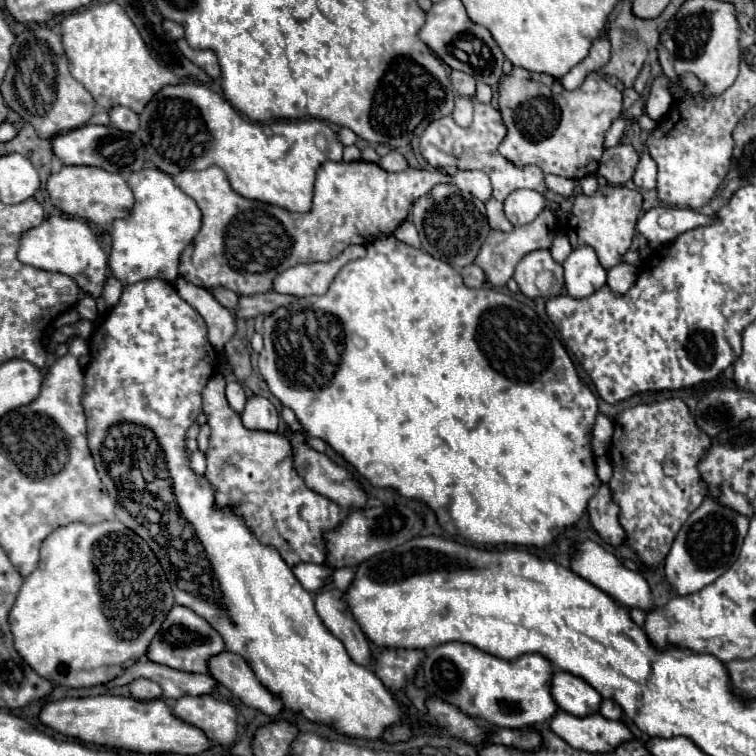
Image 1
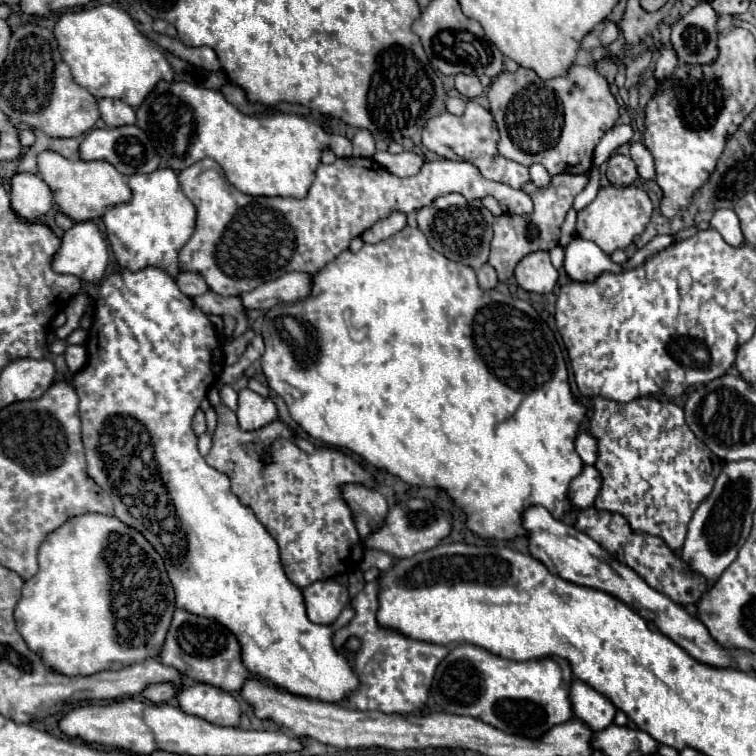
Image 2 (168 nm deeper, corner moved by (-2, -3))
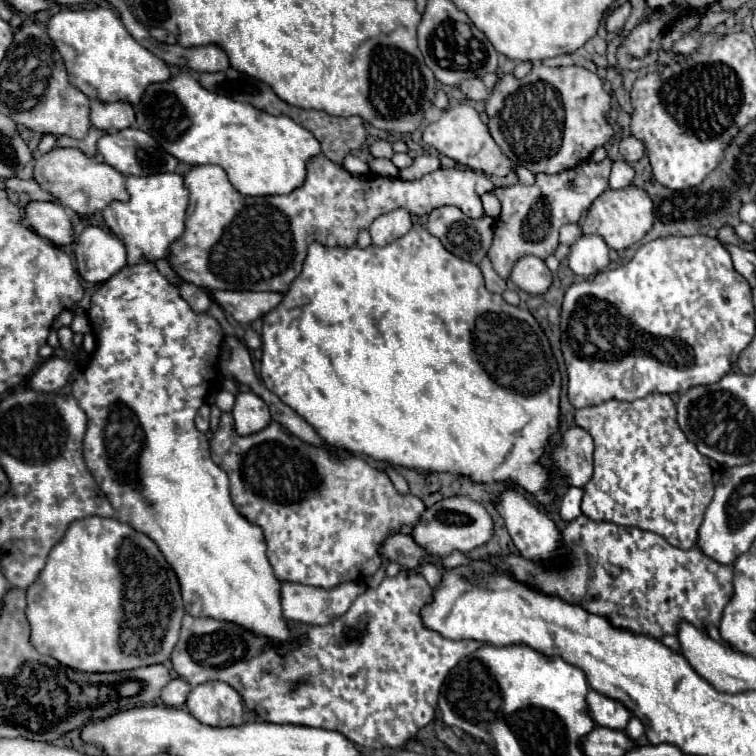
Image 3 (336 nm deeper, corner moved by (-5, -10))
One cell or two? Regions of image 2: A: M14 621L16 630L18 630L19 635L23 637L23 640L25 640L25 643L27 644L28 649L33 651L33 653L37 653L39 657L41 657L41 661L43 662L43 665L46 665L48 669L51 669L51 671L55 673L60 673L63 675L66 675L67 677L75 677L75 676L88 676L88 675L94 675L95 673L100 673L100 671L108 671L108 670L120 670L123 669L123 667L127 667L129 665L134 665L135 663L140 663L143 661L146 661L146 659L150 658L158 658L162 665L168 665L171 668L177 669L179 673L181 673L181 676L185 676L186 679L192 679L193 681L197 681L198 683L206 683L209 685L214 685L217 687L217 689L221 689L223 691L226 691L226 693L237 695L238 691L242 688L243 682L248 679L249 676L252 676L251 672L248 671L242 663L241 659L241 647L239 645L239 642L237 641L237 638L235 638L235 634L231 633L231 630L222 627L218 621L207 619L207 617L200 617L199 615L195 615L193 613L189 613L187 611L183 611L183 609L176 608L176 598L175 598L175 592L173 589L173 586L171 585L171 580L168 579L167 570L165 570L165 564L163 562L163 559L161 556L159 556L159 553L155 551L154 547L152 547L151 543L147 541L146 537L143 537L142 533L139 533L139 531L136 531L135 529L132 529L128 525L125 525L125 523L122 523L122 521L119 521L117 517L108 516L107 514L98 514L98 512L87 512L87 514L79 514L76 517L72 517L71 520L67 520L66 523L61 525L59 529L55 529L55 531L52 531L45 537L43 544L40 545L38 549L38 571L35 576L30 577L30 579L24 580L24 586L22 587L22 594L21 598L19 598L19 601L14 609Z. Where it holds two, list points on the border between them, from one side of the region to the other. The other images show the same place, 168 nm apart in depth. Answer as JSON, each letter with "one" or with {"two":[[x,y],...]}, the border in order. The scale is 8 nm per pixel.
{"A":{"two":[[176,608],[173,611],[158,658]]}}

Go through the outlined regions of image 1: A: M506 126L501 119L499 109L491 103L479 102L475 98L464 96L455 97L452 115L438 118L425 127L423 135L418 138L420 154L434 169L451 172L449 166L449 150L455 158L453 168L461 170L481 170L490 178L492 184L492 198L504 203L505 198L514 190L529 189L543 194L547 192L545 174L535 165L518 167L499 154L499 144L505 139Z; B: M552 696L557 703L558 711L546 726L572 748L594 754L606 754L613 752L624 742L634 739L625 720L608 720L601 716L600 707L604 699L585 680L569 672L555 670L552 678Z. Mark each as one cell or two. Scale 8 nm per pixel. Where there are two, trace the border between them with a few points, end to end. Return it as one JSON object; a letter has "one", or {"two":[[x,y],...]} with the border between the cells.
{"A":{"two":[[472,99],[473,117],[467,126],[457,124],[452,119],[452,115]]},"B":{"two":[[558,709],[560,708],[579,717],[599,713]]}}

